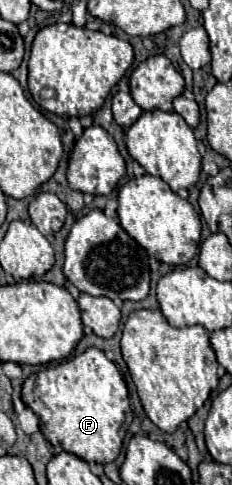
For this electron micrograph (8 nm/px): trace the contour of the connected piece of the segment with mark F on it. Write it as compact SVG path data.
M87 348L81 356L31 374L23 384L23 402L41 418L41 432L55 448L71 452L89 464L107 464L119 456L125 438L119 430L129 412L129 390L103 350Z

